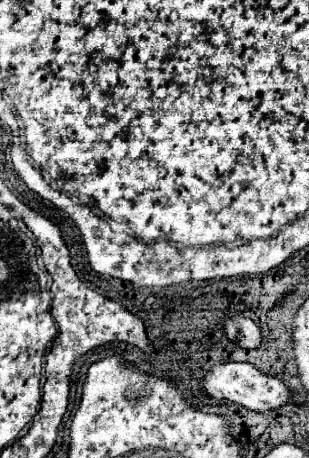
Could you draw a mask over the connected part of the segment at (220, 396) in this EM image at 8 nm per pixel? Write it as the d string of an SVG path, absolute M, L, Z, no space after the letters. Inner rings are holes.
M218 364L218 366L210 368L202 380L202 392L214 400L236 402L254 412L274 410L292 400L292 394L286 388L286 382L282 382L280 378L274 378L270 374L262 374L252 364Z

